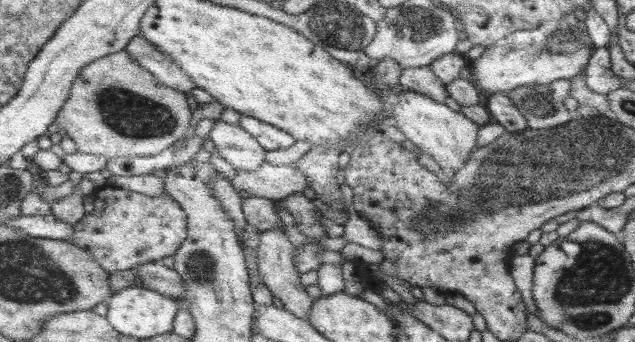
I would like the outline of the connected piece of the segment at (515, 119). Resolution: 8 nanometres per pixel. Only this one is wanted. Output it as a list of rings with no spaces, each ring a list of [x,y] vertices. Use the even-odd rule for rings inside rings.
[[[505,92],[489,95],[487,109],[504,131],[520,132],[527,127],[527,120]]]

